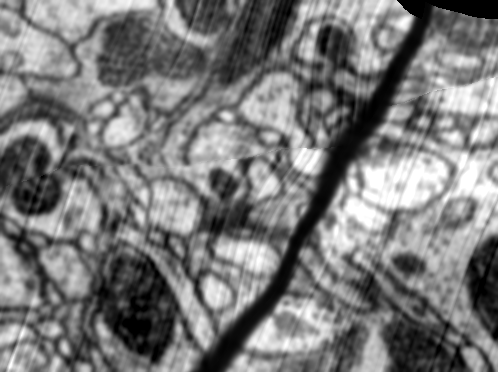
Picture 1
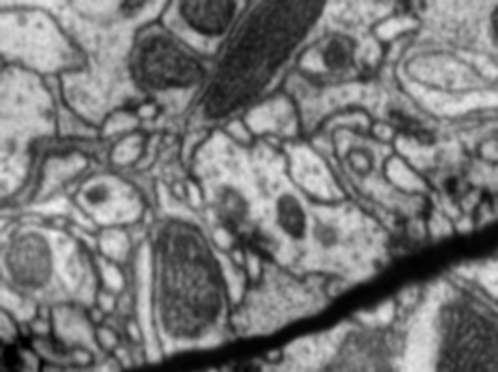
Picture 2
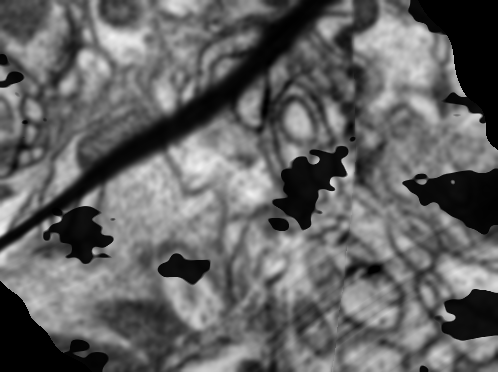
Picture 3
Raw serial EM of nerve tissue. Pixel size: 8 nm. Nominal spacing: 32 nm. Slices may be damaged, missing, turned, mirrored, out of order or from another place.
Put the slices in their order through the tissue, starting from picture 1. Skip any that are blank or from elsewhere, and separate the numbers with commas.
1, 3, 2

